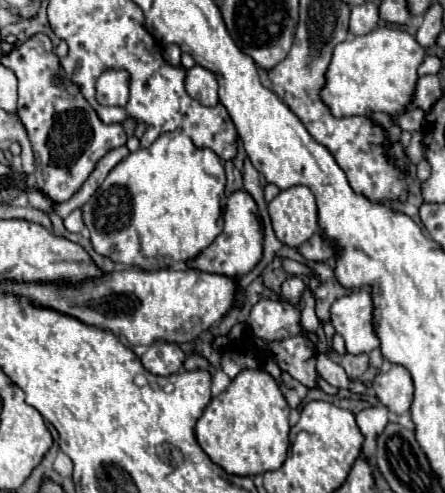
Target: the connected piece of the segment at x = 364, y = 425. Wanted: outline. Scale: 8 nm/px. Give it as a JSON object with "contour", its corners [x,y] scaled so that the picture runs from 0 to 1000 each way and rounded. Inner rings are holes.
{"contour":[[[863,822],[849,826],[827,826],[813,830],[800,842],[800,858],[818,882],[818,899],[813,899],[813,923],[822,935],[840,935],[840,911],[845,911],[845,890],[858,878],[858,870],[867,866],[867,858],[876,854],[876,834]]]}

